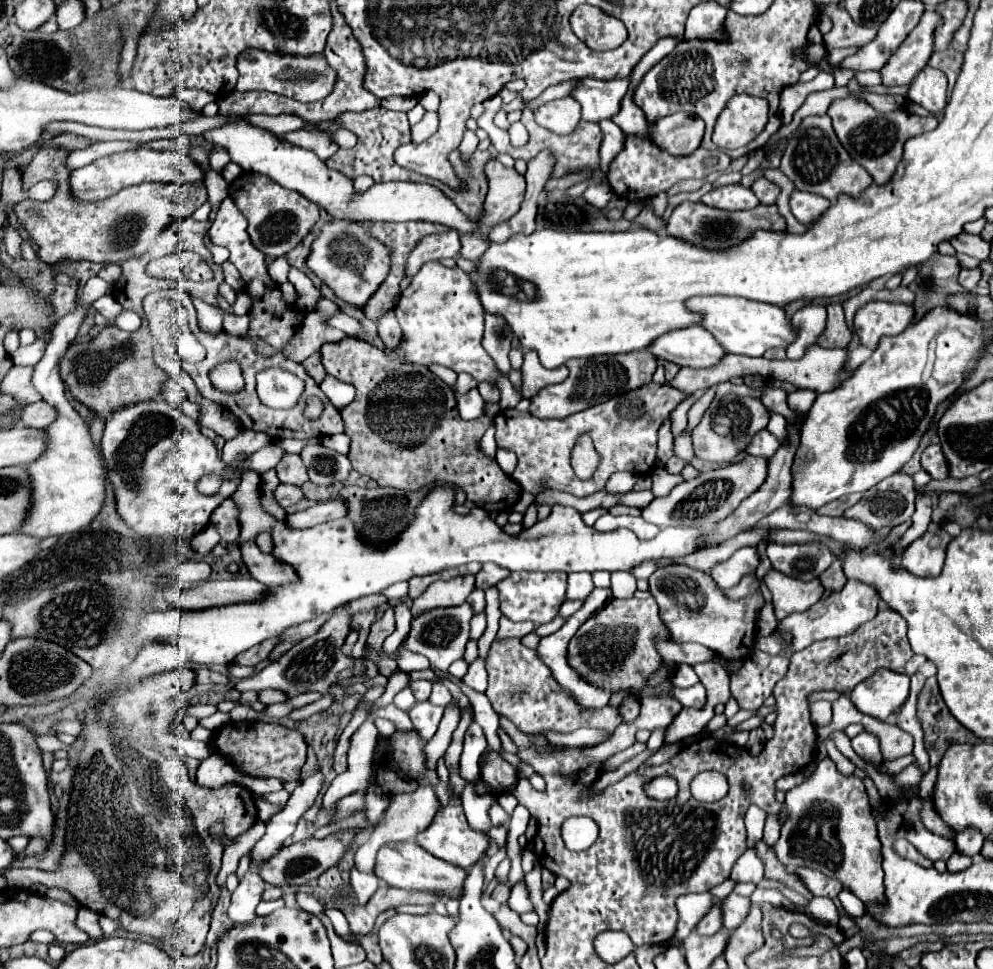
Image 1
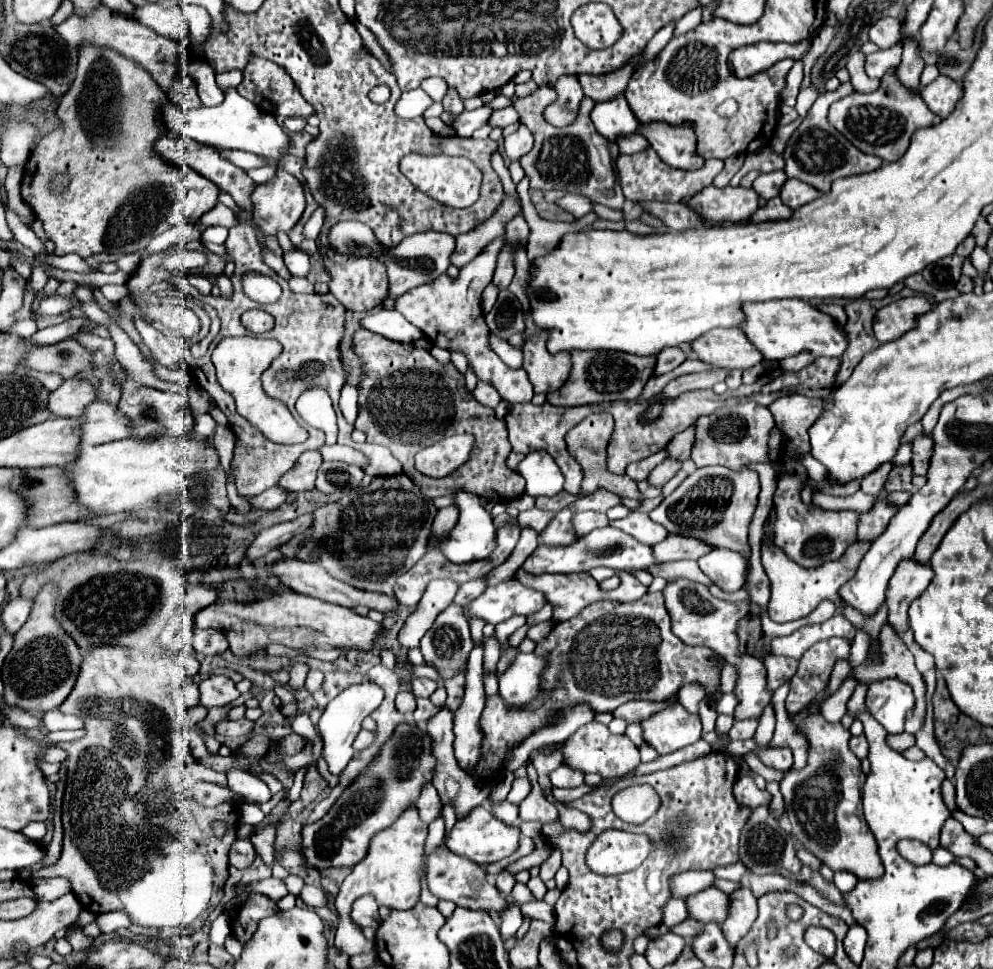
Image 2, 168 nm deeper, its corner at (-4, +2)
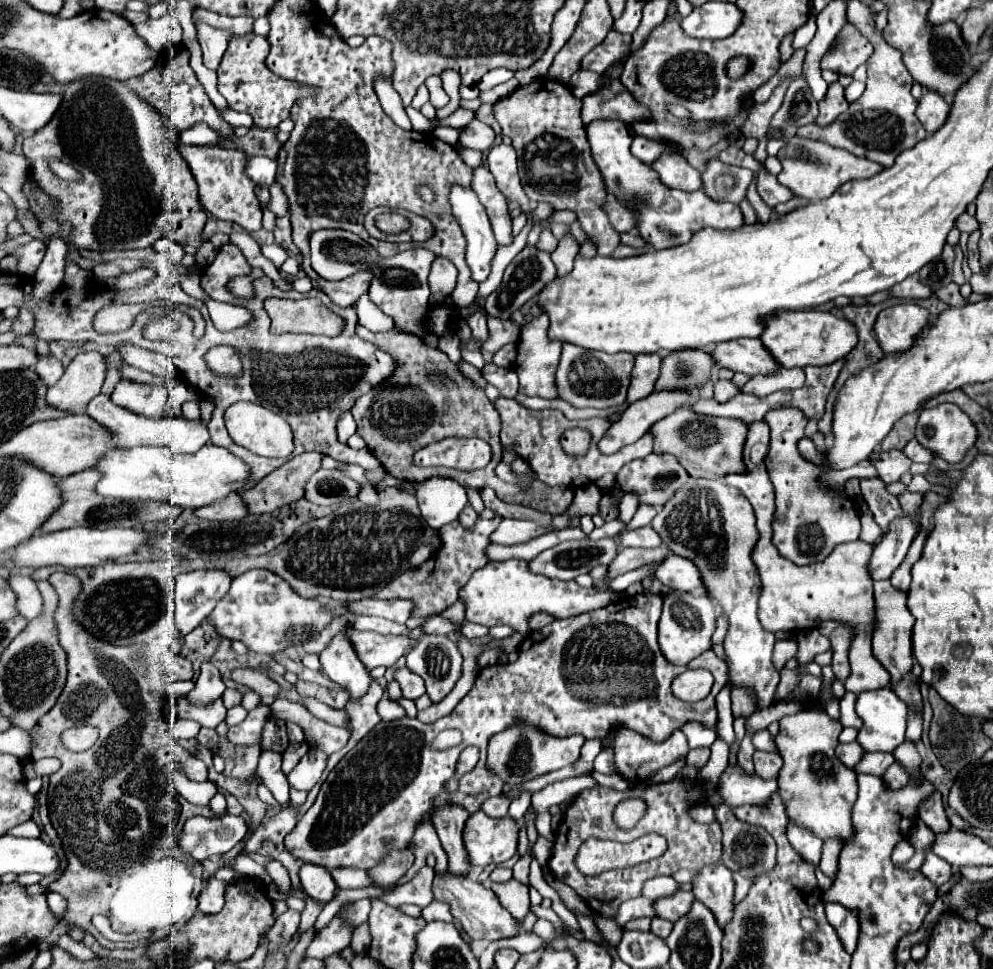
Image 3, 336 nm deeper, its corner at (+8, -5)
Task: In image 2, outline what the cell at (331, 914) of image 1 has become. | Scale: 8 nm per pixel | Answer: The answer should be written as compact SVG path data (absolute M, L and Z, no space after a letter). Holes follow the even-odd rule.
M305 886L299 896L303 898L303 902L307 906L313 906L313 908L327 908L329 906L327 894L323 892L323 888L317 888L317 886Z

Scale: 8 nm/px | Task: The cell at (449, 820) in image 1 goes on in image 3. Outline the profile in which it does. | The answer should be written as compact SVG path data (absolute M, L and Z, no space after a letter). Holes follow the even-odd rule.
M483 811L471 815L465 825L465 847L473 865L499 865L517 853L519 823L511 817L493 819Z

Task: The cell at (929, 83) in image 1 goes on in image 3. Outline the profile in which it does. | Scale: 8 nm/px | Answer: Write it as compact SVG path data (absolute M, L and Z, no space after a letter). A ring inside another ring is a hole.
M925 91L925 95L919 101L919 107L917 107L917 119L921 121L925 131L931 135L947 121L949 109L951 109L949 103L945 103L945 99L941 99L941 95L937 95L935 91Z

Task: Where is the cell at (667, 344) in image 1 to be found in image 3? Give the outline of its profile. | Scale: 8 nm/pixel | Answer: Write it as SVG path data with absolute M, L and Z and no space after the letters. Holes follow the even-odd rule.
M733 339L719 343L711 351L719 367L727 367L749 377L753 375L775 375L781 365L771 357L761 339Z

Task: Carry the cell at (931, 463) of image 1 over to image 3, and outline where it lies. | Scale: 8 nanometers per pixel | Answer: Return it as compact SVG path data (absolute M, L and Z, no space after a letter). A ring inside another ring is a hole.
M873 451L873 455L869 457L873 467L877 469L877 477L883 483L891 483L891 481L899 481L899 477L903 473L909 471L911 467L911 459L903 453L903 451Z

